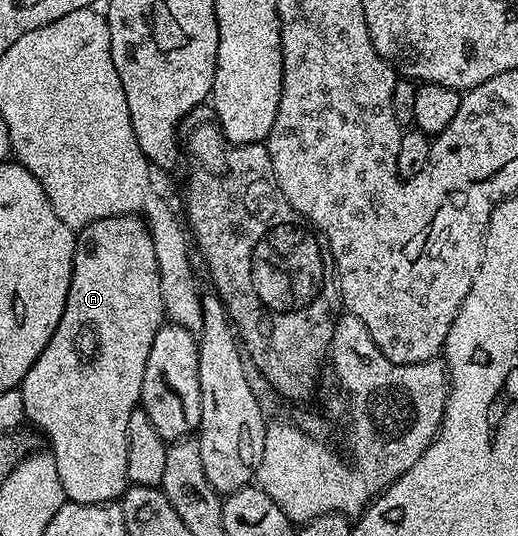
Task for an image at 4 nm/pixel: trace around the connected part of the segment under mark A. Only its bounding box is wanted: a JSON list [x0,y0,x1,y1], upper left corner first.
[19,214,166,504]

